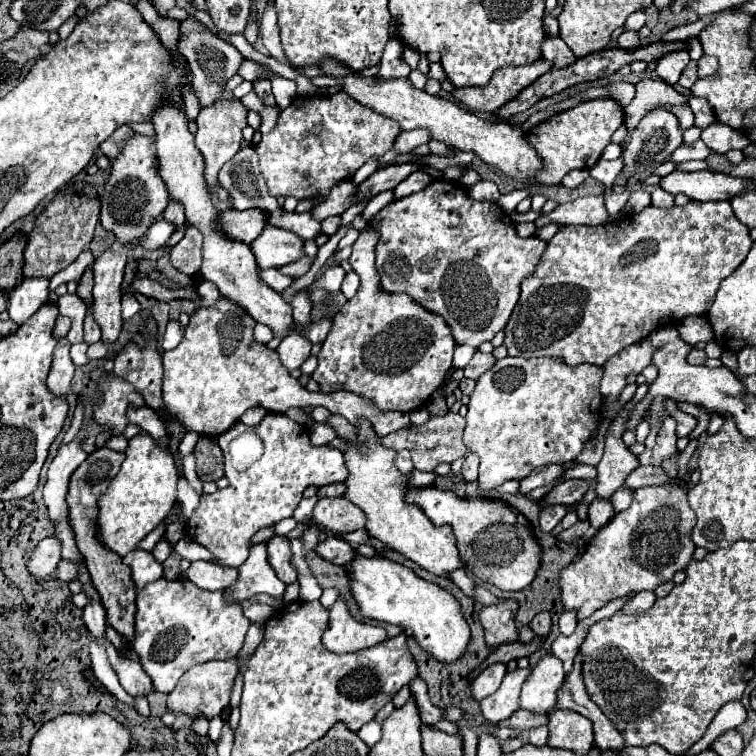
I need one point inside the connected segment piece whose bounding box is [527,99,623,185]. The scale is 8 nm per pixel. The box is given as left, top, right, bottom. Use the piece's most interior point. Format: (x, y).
(568, 140)

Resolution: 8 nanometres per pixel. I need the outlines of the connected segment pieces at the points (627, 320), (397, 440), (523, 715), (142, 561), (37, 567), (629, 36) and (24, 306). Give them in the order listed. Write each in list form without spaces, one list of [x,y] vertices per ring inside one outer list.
[[[689,201],[687,205],[679,207],[655,207],[649,205],[647,209],[643,209],[637,215],[631,215],[631,221],[621,221],[621,223],[607,223],[607,225],[599,225],[599,227],[583,227],[583,225],[563,225],[557,235],[549,241],[547,251],[537,267],[537,271],[529,277],[523,279],[521,283],[521,297],[517,307],[511,313],[511,319],[507,321],[505,327],[505,341],[503,345],[507,347],[509,355],[519,355],[519,357],[563,357],[567,361],[567,365],[581,365],[581,363],[593,363],[593,365],[603,365],[611,355],[615,355],[617,351],[621,351],[627,345],[639,343],[643,341],[651,331],[655,331],[661,325],[677,325],[679,321],[683,321],[687,315],[703,315],[709,311],[709,307],[713,305],[715,293],[719,289],[719,283],[729,277],[747,257],[747,253],[751,251],[751,237],[749,237],[749,229],[739,223],[739,219],[735,217],[731,203],[729,201]]]
[[[449,411],[445,417],[431,417],[431,421],[427,421],[421,427],[409,425],[409,427],[403,427],[401,431],[389,433],[387,437],[383,437],[383,441],[385,441],[385,447],[409,449],[415,469],[433,471],[443,461],[453,463],[455,459],[467,455],[467,447],[463,443],[463,429],[465,429],[465,417],[461,417],[459,413]]]
[[[519,709],[511,715],[511,719],[497,723],[495,727],[513,727],[513,729],[533,729],[539,725],[547,725],[547,715],[533,715],[525,709]]]
[[[139,547],[133,551],[131,571],[133,571],[133,581],[135,581],[137,591],[141,591],[147,583],[153,583],[153,581],[157,581],[159,577],[163,577],[163,567],[161,567],[161,563],[157,563],[151,553],[141,551]]]
[[[49,535],[35,547],[27,567],[31,575],[45,577],[57,569],[59,561],[61,561],[61,541],[55,535]]]
[[[623,31],[623,33],[619,35],[619,39],[617,39],[617,45],[619,45],[621,49],[625,49],[625,51],[635,51],[635,49],[641,45],[639,33],[637,33],[637,31]]]
[[[37,277],[37,279],[23,279],[19,287],[15,287],[9,293],[9,315],[11,319],[21,325],[25,323],[41,303],[49,297],[49,279],[47,277]]]

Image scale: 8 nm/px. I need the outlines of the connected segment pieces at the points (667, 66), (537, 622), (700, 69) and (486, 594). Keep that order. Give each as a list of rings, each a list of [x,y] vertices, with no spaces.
[[[683,49],[683,51],[671,51],[667,53],[663,59],[659,59],[657,63],[657,69],[655,73],[667,81],[669,85],[675,85],[681,77],[681,71],[685,69],[685,65],[689,63],[689,53]]]
[[[539,613],[533,617],[533,621],[529,623],[533,633],[535,635],[541,635],[541,637],[547,637],[549,635],[549,629],[551,629],[551,613]]]
[[[703,55],[703,57],[697,61],[697,73],[699,73],[699,77],[713,75],[715,69],[717,69],[717,59],[715,59],[715,57],[707,57],[707,55]]]
[[[477,585],[477,587],[475,587],[475,601],[481,603],[481,605],[493,605],[493,603],[497,601],[497,597],[495,597],[489,589]]]

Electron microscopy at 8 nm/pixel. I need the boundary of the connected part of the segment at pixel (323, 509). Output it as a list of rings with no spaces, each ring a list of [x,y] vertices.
[[[321,497],[313,509],[313,521],[335,537],[365,529],[367,525],[365,513],[345,497]]]

